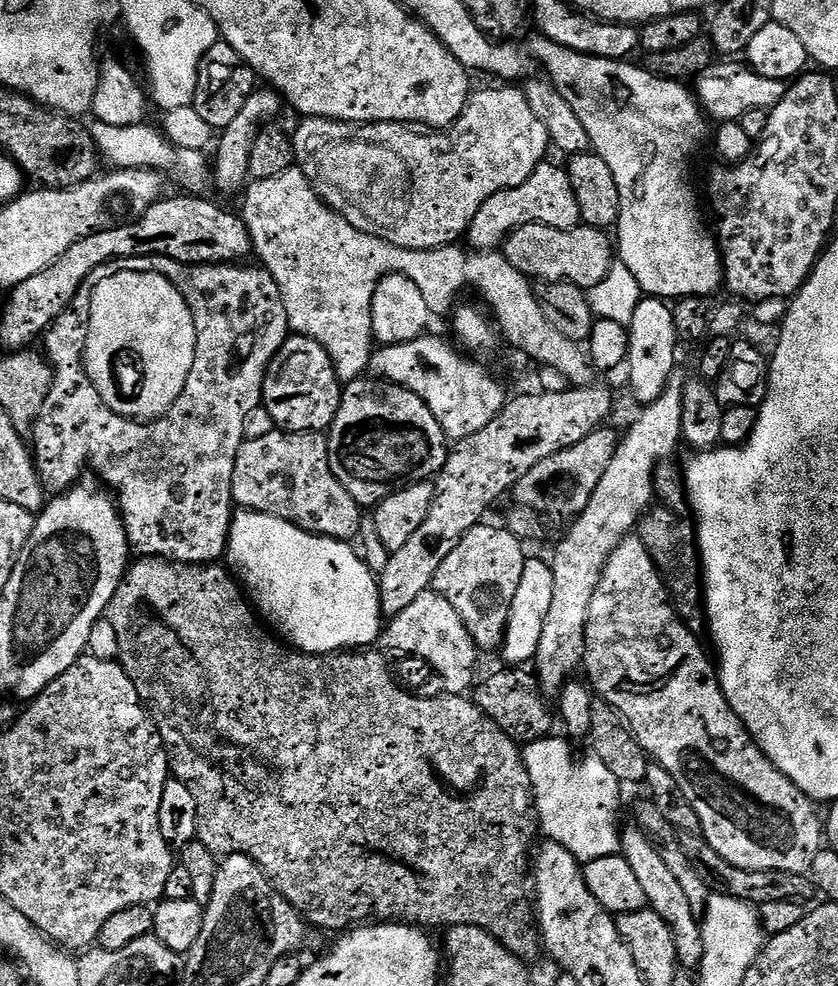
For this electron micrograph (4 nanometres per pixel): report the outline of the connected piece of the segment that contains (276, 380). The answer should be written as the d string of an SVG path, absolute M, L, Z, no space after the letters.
M289 335L270 362L264 379L262 406L270 410L277 429L286 432L324 432L338 414L342 381L332 365L330 354L314 338Z

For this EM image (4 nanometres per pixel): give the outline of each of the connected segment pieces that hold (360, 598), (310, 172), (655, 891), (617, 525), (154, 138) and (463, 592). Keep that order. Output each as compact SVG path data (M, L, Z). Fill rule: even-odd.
M240 510L233 515L228 531L226 560L229 560L227 563L246 589L255 611L265 621L268 619L273 624L271 627L293 649L310 656L327 656L345 650L364 650L375 645L372 644L375 640L381 639L382 613L378 576L368 569L359 551L351 543L331 540L329 536L316 536L270 514Z
M496 86L500 88L484 88L473 91L468 97L468 105L462 110L462 114L446 129L443 130L417 130L415 127L406 124L347 124L341 120L323 120L317 116L301 119L296 132L291 133L292 149L296 151L295 163L304 171L306 178L314 186L324 203L335 208L341 216L350 222L358 230L366 234L378 237L379 240L390 242L399 248L410 250L430 250L431 248L446 248L457 243L456 240L465 235L468 227L474 222L478 210L482 210L482 202L494 198L503 188L522 186L530 174L539 164L545 163L547 152L550 152L550 141L546 126L542 124L542 118L534 114L530 108L530 102L526 94L516 86Z
M635 826L623 829L620 838L620 852L626 858L626 862L630 862L642 890L646 890L647 907L656 912L658 918L662 918L666 922L666 926L670 926L670 934L674 934L674 950L677 961L685 969L699 969L704 954L702 930L700 929L701 921L694 914L678 878L674 878L670 866L666 866L662 854L658 854L658 850L654 850L654 846L646 838L646 834L642 829Z
M680 370L673 371L672 377L668 379L668 385L662 390L662 394L652 404L645 404L639 409L640 417L632 424L632 429L628 433L623 433L620 445L616 447L614 459L611 460L610 466L606 470L606 474L602 474L602 482L598 482L598 490L594 490L594 494L590 498L590 502L586 506L586 510L582 510L580 515L571 521L572 524L568 528L568 533L561 538L556 544L556 553L550 556L550 563L552 566L552 573L554 574L554 598L550 602L550 614L546 614L546 622L542 626L542 642L538 642L538 650L536 651L536 658L534 661L534 671L538 679L540 679L540 687L543 688L545 696L552 698L560 692L565 684L569 683L570 678L577 671L581 671L584 662L584 627L588 621L588 611L590 610L590 598L594 598L594 590L598 590L598 582L604 573L604 567L608 565L610 554L614 554L616 547L621 544L624 537L629 535L639 525L641 516L653 507L654 497L656 496L656 488L653 486L654 474L656 468L661 460L666 460L675 457L676 447L682 444L682 437L684 431L682 430L682 402L684 401L684 385L686 383L686 376L680 373Z
M93 121L89 127L92 137L97 144L99 153L104 155L114 164L117 169L122 168L147 168L149 171L159 171L166 175L170 180L181 186L179 188L187 195L199 195L201 186L206 178L211 175L212 162L205 151L182 150L175 148L167 137L150 127L150 124L142 123L134 126L109 126L100 121ZM186 160L192 160L192 178L184 180L186 172L184 164Z
M481 522L470 529L446 554L438 574L434 574L431 591L437 592L454 610L474 638L477 649L499 649L504 642L514 594L518 594L518 582L522 582L522 570L526 553L525 545L507 527L495 528L489 522Z

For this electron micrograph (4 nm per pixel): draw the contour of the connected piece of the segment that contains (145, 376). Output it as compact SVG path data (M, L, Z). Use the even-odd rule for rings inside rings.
M128 272L125 275L114 275L100 285L92 305L83 357L89 380L110 410L141 423L159 420L175 407L178 398L187 391L196 354L197 327L194 326L193 312L184 295L164 275L157 272ZM125 353L135 356L140 364L125 378L123 387L115 366L116 360Z

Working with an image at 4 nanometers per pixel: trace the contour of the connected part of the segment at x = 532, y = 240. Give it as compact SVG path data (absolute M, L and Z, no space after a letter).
M527 224L507 236L502 251L506 262L510 262L514 270L533 281L567 280L585 290L598 286L614 263L613 237L603 228L587 226L555 228L549 224Z

